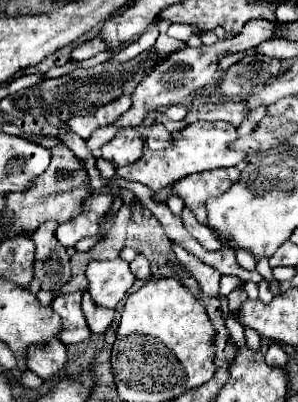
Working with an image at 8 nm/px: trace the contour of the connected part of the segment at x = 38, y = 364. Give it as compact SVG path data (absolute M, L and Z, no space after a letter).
M55 339L55 343L47 343L47 347L31 347L31 351L27 351L27 369L41 379L55 375L65 363L67 353L59 339Z

